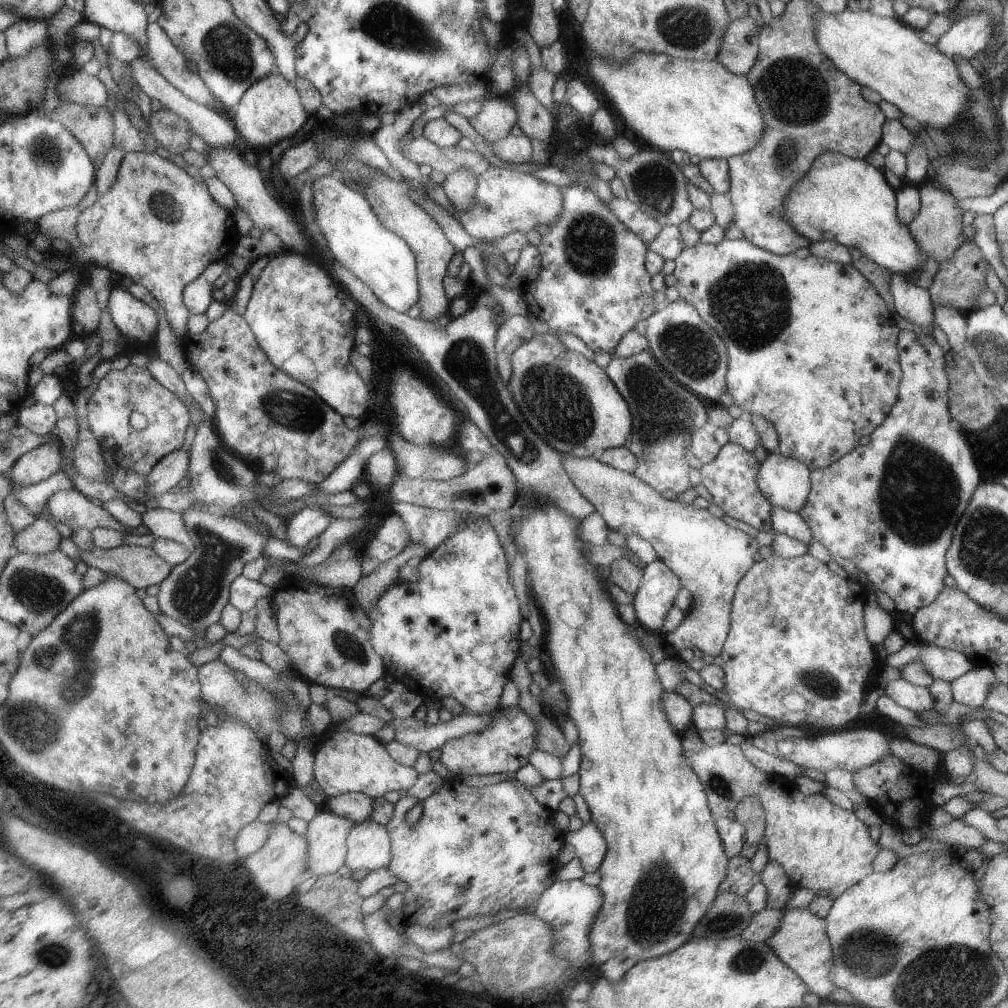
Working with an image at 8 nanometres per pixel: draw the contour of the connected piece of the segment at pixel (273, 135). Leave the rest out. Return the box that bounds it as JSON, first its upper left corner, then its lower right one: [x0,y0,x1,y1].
[231,71,309,151]

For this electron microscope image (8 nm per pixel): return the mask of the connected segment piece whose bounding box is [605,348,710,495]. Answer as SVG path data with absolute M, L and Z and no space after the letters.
M649 348L625 359L614 356L605 371L624 397L624 400L629 404L633 416L632 432L625 444L625 447L636 456L637 467L633 473L642 482L648 483L658 492L672 490L672 492L679 495L686 492L692 484L688 477L691 465L686 459L685 452L688 449L691 450L691 442L695 431L709 427L708 411L710 408L706 408L706 404L698 398L697 394L688 390L667 370L664 370Z

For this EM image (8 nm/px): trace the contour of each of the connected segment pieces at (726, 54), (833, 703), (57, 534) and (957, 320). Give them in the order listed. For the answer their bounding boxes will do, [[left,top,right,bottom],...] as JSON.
[[716,15,761,75],[722,555,886,730],[15,518,64,555],[933,305,967,355]]

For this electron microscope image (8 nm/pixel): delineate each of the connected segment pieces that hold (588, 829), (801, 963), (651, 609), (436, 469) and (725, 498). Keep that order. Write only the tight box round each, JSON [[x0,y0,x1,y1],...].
[[563,821,608,872],[766,908,838,1000],[633,558,682,633],[387,431,465,482],[701,443,773,532]]

